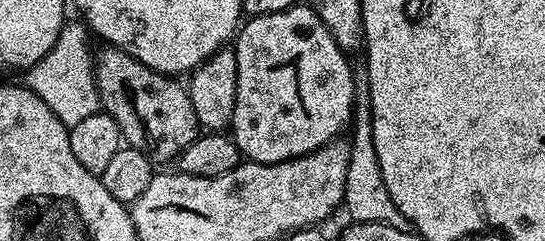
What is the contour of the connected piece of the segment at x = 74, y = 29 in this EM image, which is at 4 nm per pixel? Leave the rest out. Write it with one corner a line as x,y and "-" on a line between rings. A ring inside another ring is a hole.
66,21
61,27
55,45
39,60
34,67
28,68
27,85
43,101
47,101
47,109
63,121
67,128
79,125
79,121
98,114
101,98
97,92
97,80
93,78
95,66
94,56
89,55
89,39
91,32
84,22

